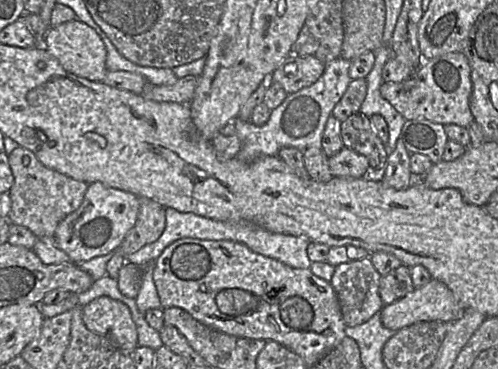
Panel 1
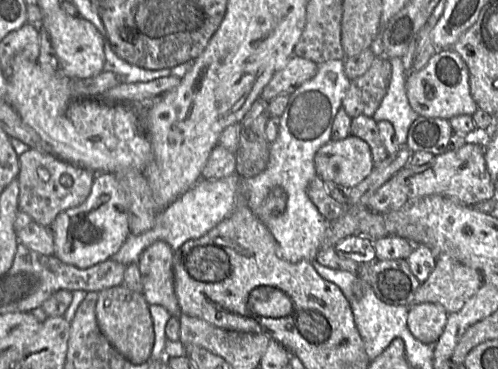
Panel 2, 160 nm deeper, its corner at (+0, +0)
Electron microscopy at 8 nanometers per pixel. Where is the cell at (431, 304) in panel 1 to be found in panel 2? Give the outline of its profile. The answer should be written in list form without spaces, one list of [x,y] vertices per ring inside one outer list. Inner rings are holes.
[[[446,254],[437,256],[436,265],[416,291],[413,303],[440,304],[448,314],[458,312],[482,287],[481,274]]]

